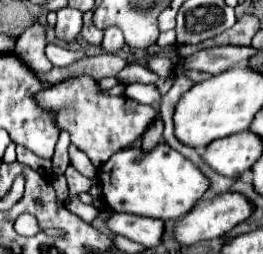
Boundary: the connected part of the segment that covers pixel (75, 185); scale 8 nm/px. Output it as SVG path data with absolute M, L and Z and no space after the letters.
M67 167L65 177L67 177L67 183L69 183L69 197L71 197L71 199L77 197L77 195L83 193L83 191L89 191L89 187L91 187L91 179L83 177L83 175L81 175L79 171L75 171L73 167Z

